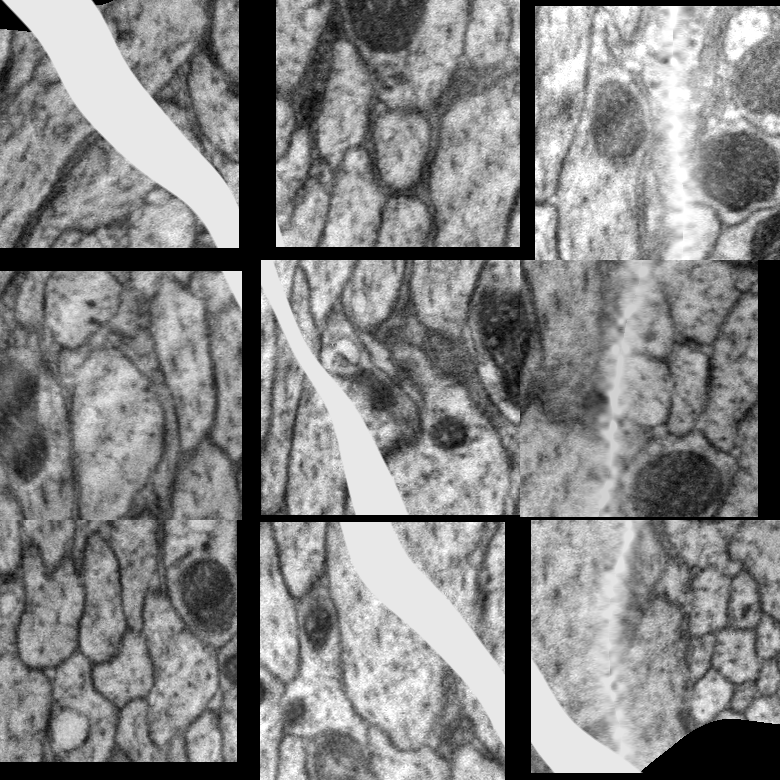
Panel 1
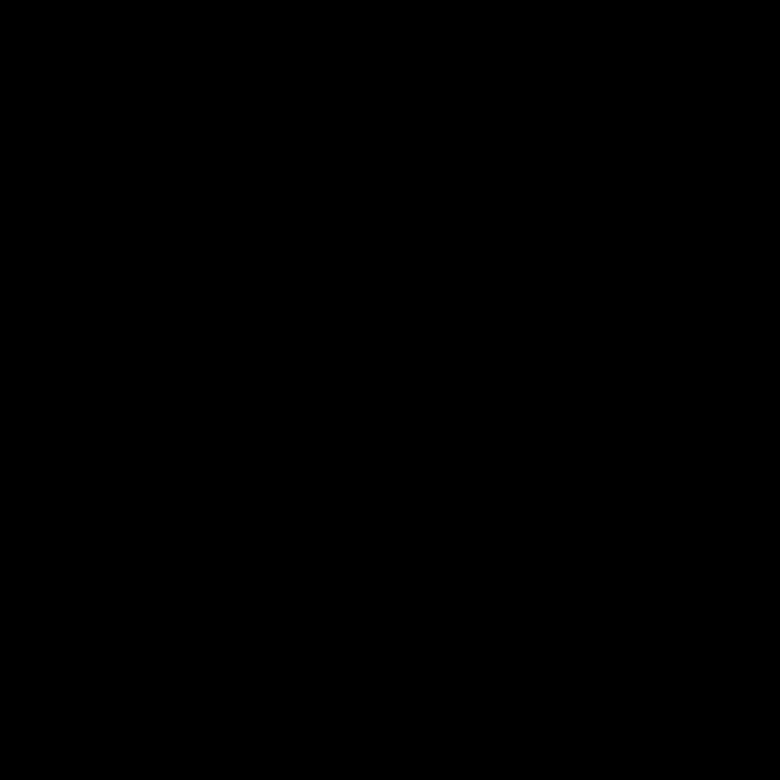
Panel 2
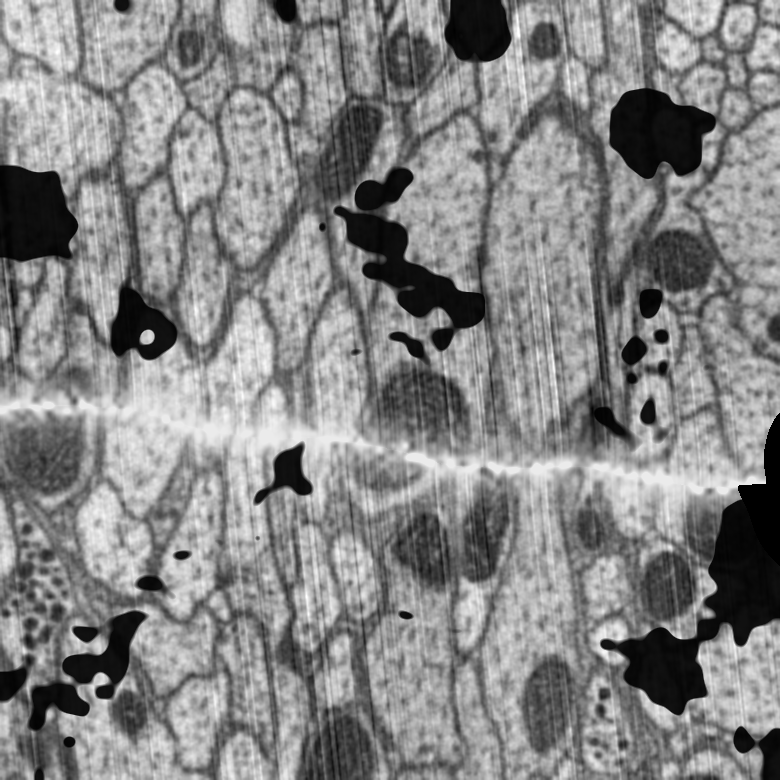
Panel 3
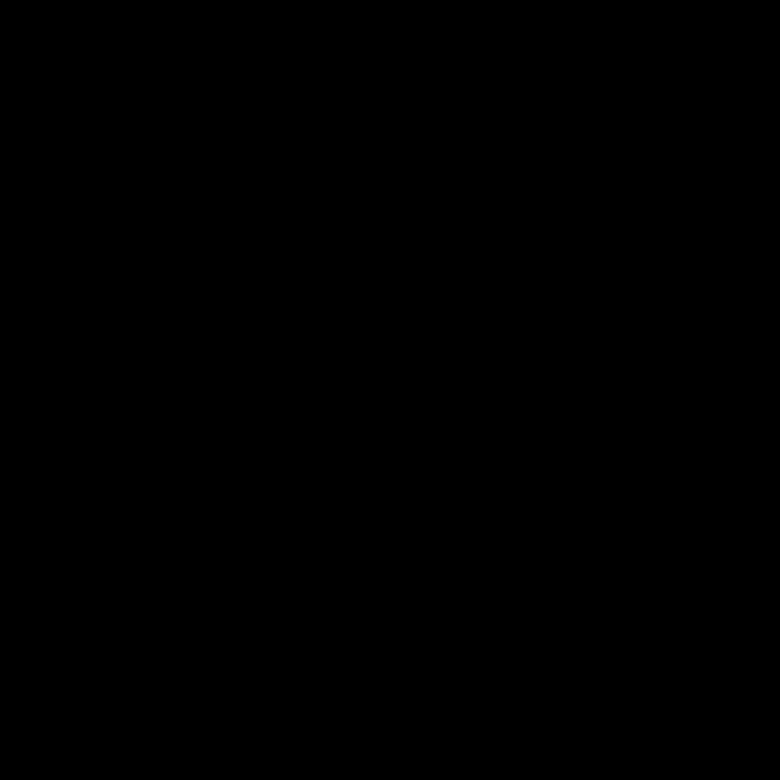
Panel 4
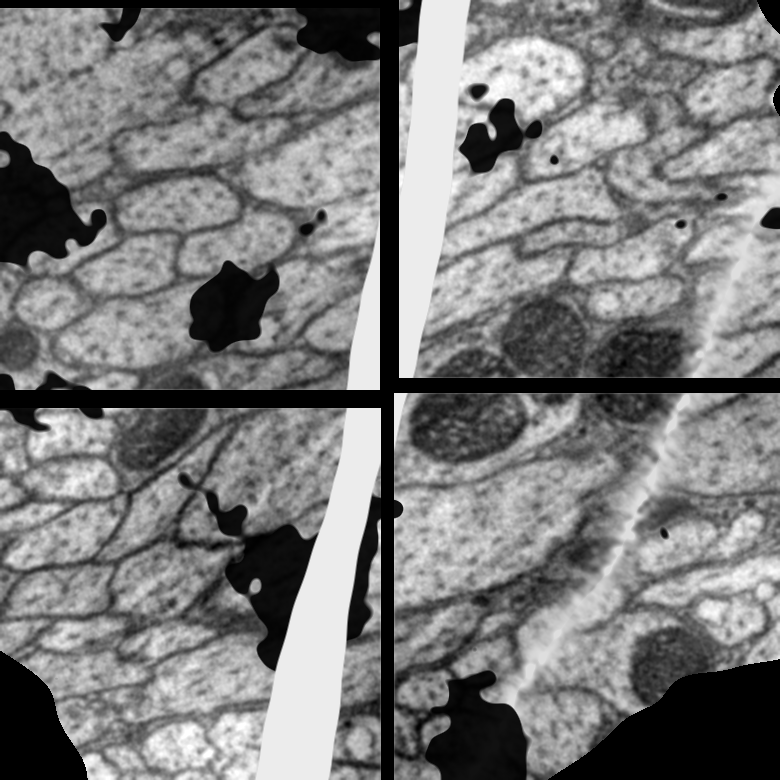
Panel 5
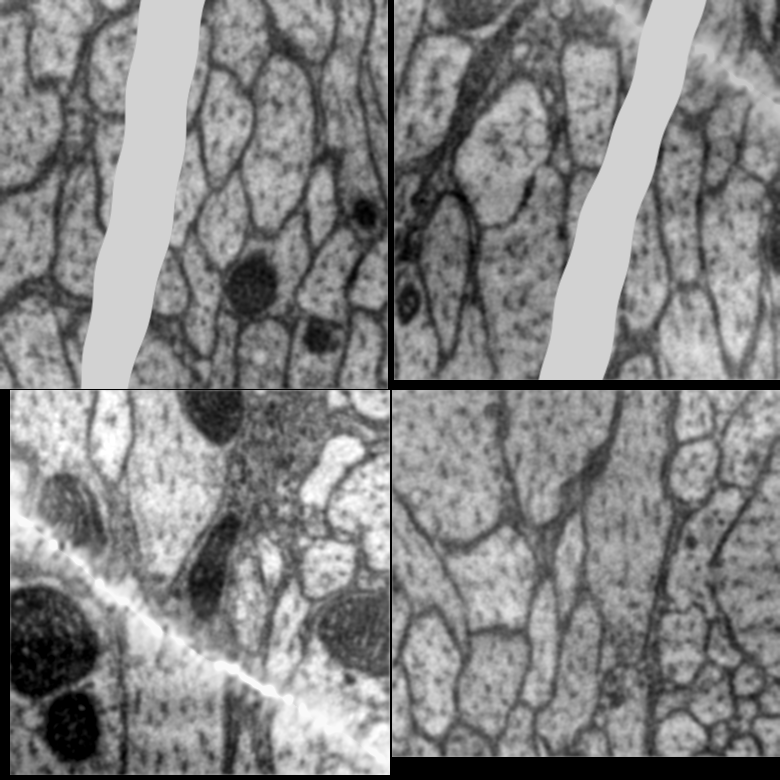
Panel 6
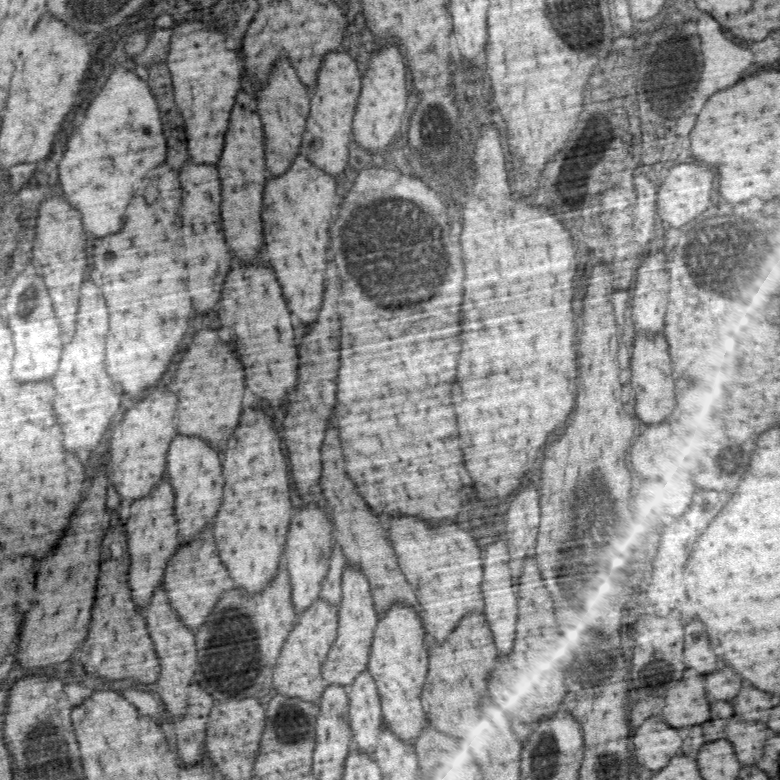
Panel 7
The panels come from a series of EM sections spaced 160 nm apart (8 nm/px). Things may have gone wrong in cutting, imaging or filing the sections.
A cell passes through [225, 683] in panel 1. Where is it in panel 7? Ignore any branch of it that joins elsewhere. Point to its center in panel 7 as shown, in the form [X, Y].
[298, 673]

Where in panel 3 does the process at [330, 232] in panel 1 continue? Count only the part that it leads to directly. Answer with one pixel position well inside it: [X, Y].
[317, 599]

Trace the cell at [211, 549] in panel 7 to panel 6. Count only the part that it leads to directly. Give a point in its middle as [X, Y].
[224, 221]

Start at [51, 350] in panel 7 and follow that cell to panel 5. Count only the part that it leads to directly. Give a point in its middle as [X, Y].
[271, 54]

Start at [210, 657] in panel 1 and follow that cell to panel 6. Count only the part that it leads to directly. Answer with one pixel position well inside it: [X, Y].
[275, 165]

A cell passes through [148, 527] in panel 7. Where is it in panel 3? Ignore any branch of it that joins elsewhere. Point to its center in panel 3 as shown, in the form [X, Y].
[155, 99]

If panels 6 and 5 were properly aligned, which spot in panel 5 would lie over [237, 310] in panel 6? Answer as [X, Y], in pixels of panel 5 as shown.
[11, 344]

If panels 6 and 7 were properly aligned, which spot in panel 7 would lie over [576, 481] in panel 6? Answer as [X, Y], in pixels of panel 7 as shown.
[535, 505]

